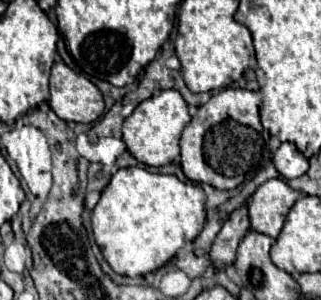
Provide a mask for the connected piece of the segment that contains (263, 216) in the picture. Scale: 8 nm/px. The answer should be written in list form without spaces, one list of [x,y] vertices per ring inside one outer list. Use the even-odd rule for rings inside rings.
[[[270,179],[262,183],[248,199],[248,211],[252,223],[250,227],[270,237],[278,237],[284,219],[298,197],[300,191],[290,187],[284,179]]]

